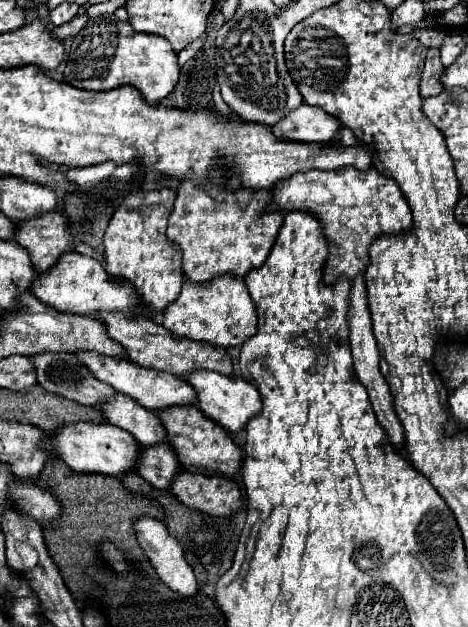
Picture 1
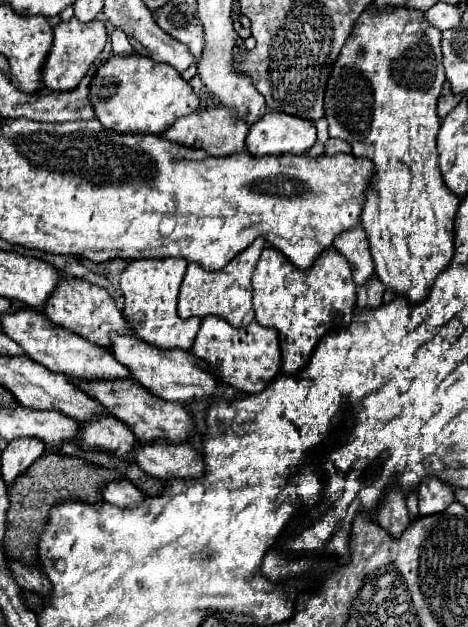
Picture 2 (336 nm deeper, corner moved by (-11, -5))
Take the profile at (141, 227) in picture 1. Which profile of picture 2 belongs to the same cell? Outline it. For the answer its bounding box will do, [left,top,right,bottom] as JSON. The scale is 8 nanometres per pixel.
[119,259,199,349]

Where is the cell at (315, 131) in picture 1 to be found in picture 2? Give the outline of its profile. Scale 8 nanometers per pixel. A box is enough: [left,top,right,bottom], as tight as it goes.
[247,111,317,157]

